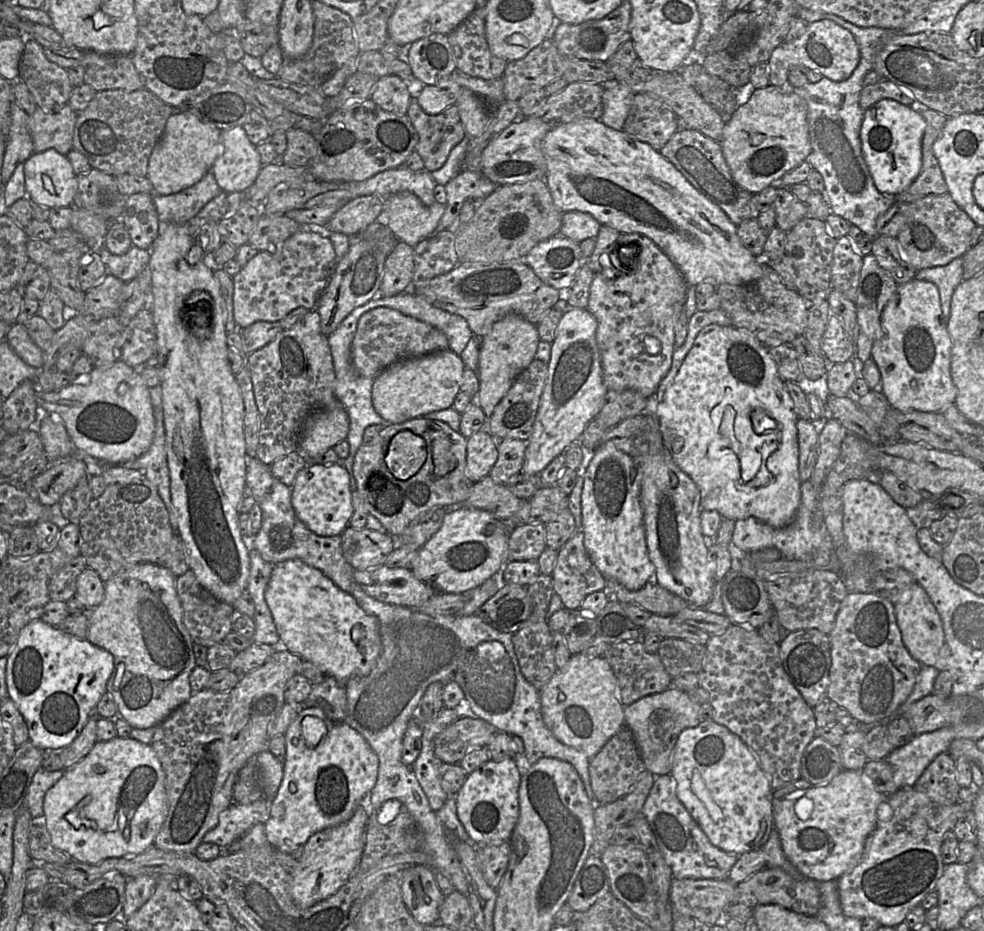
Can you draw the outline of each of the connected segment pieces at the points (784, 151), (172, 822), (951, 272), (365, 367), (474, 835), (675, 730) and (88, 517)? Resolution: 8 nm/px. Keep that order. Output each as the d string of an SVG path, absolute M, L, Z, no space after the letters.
M768 85L765 88L755 89L750 99L739 106L731 119L725 123L720 145L736 183L752 195L757 194L805 161L810 154L812 148L806 102L792 88Z
M282 645L264 665L242 675L238 684L229 691L217 692L203 689L175 709L165 720L155 726L151 747L165 773L165 790L168 800L167 817L157 833L154 844L164 851L194 853L204 835L219 821L219 815L233 803L233 787L238 772L248 760L267 749L270 740L268 725L275 719L285 701L288 681L297 674L303 659Z
M958 257L945 266L919 270L914 279L932 282L938 287L942 316L947 324L951 314L953 292L963 281L963 259Z
M378 307L367 311L359 319L351 353L358 372L363 376L376 378L384 369L399 360L447 349L448 339L440 329L397 310Z
M514 758L489 760L468 774L455 795L457 816L475 846L499 845L508 841L519 818L521 774Z
M669 687L624 707L624 725L627 725L633 733L647 771L653 775L670 774L672 751L679 734L684 729L695 727L700 723L700 706L689 698L687 692Z
M104 465L102 475L105 481L104 492L92 499L77 521L80 529L80 553L85 558L87 567L95 570L104 583L121 571L143 562L168 568L176 577L188 571L183 542L170 524L167 508L157 487L142 471L122 465Z

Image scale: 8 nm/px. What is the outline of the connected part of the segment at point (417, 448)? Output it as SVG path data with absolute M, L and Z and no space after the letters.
M402 430L390 440L385 463L396 479L406 481L421 469L426 458L425 440L410 430Z

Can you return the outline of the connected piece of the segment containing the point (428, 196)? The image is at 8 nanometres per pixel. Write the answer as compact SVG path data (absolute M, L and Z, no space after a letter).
M400 166L356 182L356 196L375 195L385 200L398 192L408 191L415 194L426 206L436 202L433 191L437 183L427 170L413 172Z

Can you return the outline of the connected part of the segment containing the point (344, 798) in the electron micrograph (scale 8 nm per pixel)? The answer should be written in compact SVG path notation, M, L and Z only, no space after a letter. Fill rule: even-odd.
M318 707L303 708L288 726L284 737L286 757L283 763L283 778L276 795L270 800L264 826L270 845L280 852L291 854L298 848L303 848L313 834L345 823L360 805L366 806L365 797L377 781L379 759L361 734L344 721L330 720ZM306 716L321 719L327 728L327 733L315 747L307 746L302 734L302 720Z

